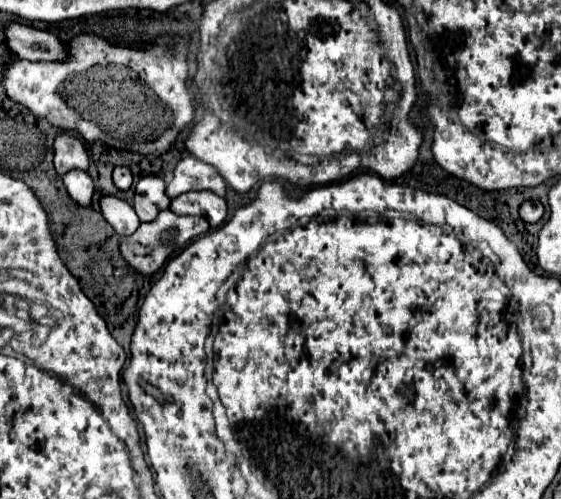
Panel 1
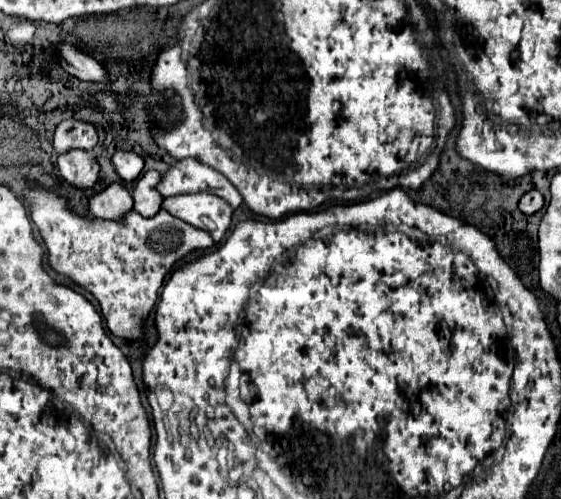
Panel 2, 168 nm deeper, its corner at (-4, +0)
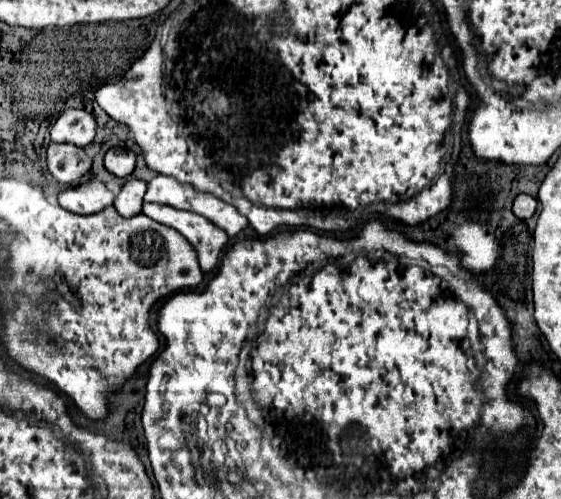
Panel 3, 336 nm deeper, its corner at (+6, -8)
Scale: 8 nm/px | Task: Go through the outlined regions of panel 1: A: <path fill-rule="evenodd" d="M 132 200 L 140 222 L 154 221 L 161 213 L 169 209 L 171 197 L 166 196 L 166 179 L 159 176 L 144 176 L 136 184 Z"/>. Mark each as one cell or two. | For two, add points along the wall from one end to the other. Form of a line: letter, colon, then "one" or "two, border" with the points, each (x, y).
A: one

